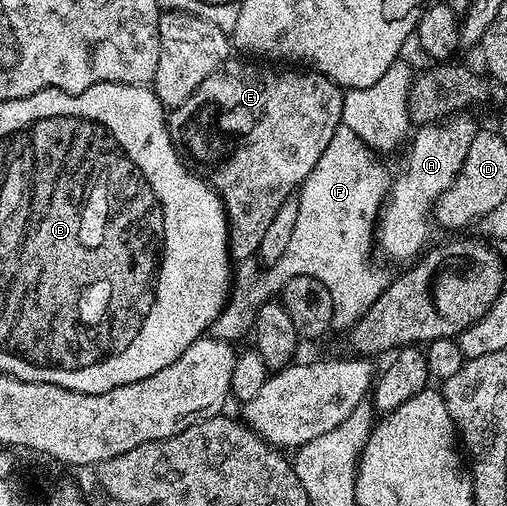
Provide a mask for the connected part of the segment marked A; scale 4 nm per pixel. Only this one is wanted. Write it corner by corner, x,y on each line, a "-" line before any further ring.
456,114
447,117
438,126
423,126
415,137
410,137
411,149
403,160
399,177
389,184
389,195
381,205
377,221
377,248
387,256
418,257
428,247
427,235
432,225
429,221
439,196
459,177
465,154
473,146
473,138
481,130
481,124
471,114

